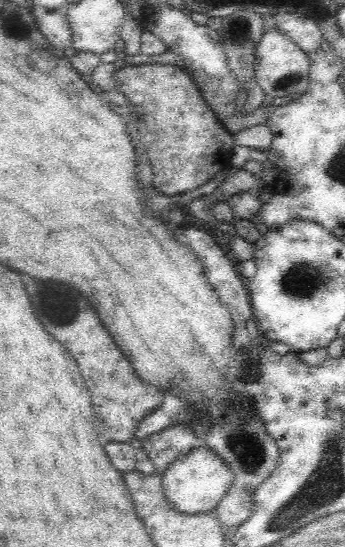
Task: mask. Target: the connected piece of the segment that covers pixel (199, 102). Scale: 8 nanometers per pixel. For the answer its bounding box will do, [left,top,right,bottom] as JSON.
[112,63,235,195]

